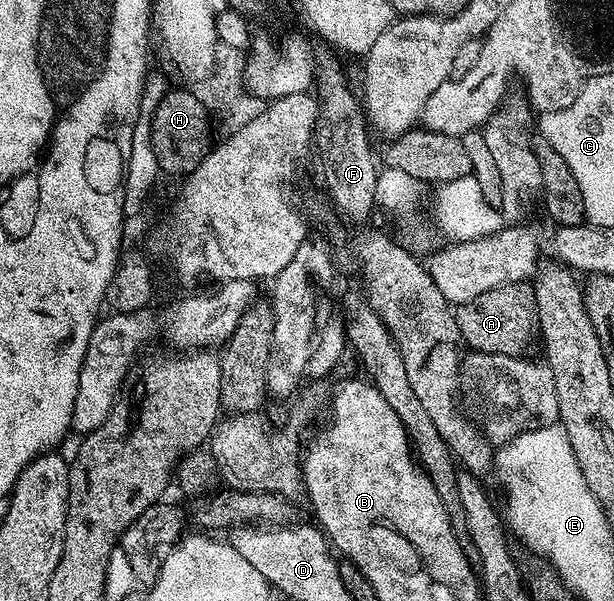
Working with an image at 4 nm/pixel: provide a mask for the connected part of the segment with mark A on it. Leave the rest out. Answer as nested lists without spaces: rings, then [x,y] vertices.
[[[529,283],[505,284],[496,286],[496,290],[488,290],[468,302],[457,305],[454,313],[458,323],[459,337],[464,341],[467,349],[475,352],[502,352],[506,356],[522,354],[530,344],[530,339],[536,336],[536,309],[534,294]]]

